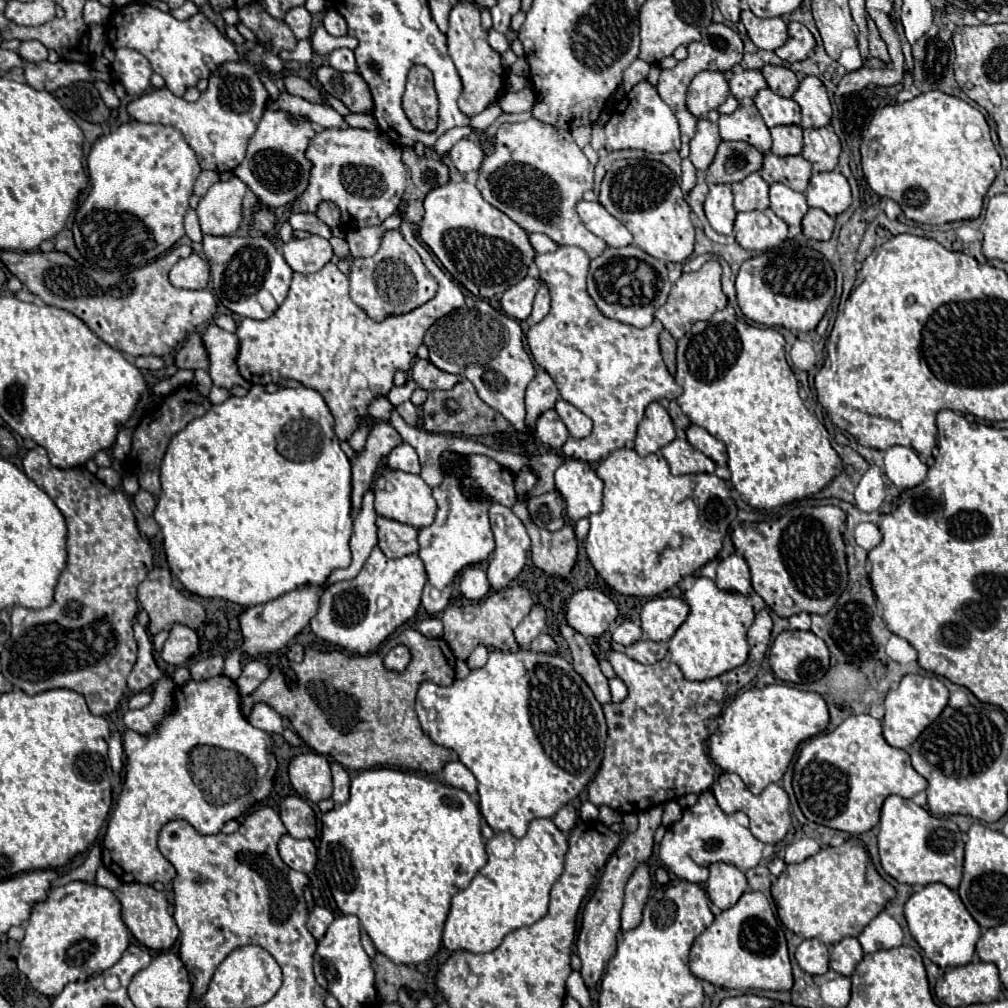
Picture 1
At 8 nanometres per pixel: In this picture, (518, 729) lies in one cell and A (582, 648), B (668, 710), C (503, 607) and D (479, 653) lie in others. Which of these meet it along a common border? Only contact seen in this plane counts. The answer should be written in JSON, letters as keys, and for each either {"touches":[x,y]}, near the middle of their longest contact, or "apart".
{"A":{"touches":[585,682]},"B":{"touches":[604,746]},"C":{"touches":[504,650]},"D":{"touches":[483,664]}}

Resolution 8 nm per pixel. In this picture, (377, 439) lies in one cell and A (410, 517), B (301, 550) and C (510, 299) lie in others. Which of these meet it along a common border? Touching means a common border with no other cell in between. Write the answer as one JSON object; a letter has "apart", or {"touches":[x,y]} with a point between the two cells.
{"A":{"touches":[376,476]},"B":{"touches":[351,488]},"C":"apart"}

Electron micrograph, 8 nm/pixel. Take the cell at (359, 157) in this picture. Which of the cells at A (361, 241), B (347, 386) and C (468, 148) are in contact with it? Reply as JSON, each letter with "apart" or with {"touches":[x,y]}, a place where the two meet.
{"A":{"touches":[370,226]},"B":{"touches":[399,204]},"C":"apart"}

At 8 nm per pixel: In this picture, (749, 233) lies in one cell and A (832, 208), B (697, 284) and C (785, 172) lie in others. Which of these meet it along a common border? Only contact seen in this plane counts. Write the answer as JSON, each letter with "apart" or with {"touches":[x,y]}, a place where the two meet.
{"A":"apart","B":"apart","C":"apart"}

